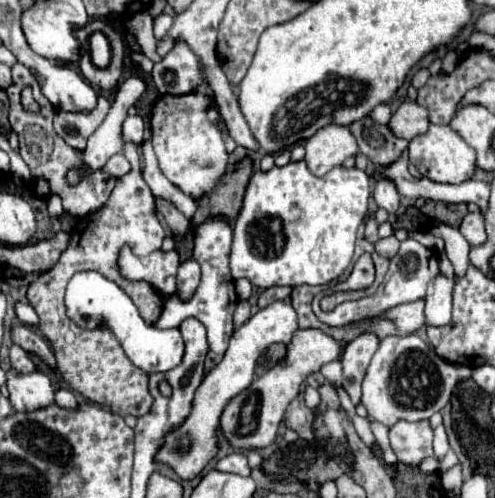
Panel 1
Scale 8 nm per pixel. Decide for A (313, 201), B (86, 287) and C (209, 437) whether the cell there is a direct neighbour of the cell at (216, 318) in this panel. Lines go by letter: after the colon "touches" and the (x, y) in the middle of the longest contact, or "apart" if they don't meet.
A: touches (230, 251)
B: touches (164, 328)
C: touches (224, 353)

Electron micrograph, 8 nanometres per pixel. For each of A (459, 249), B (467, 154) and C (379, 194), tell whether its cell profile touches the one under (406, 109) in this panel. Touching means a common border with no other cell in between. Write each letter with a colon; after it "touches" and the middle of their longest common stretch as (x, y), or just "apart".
A: apart
B: touches (420, 134)
C: apart

